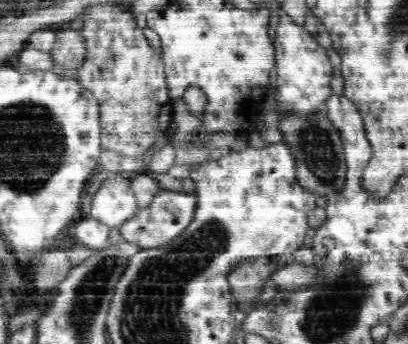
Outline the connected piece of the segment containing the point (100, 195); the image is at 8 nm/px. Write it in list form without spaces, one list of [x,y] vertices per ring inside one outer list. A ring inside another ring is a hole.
[[[120,172],[110,173],[94,194],[88,216],[98,219],[110,228],[122,226],[137,213],[137,200],[131,190],[131,181]]]

